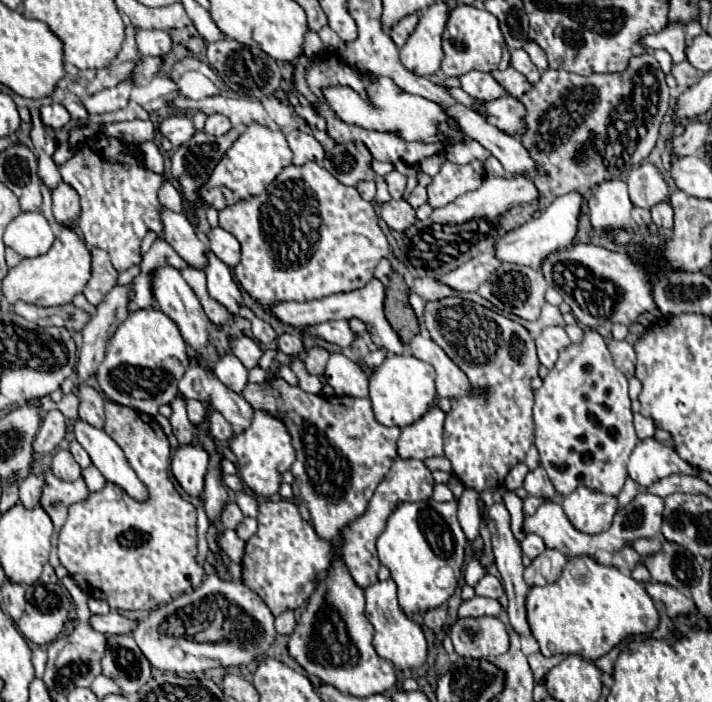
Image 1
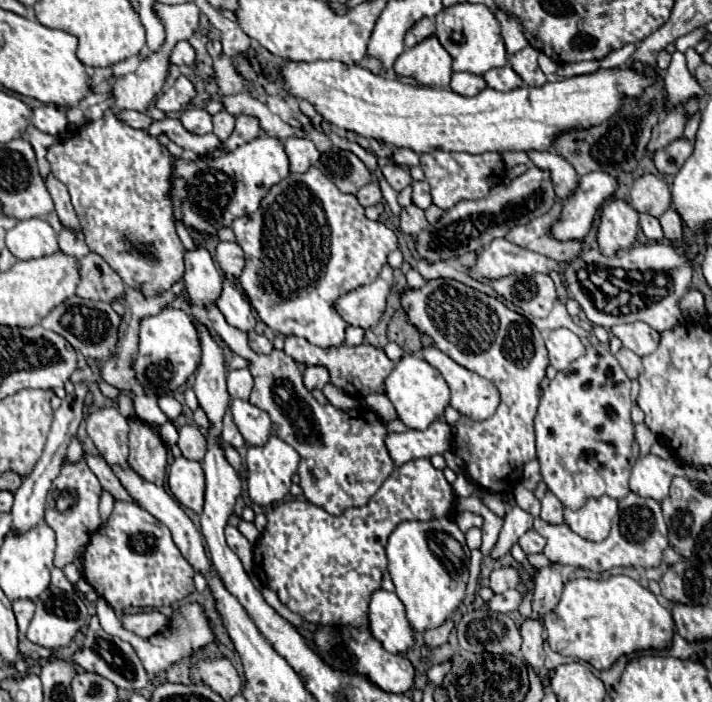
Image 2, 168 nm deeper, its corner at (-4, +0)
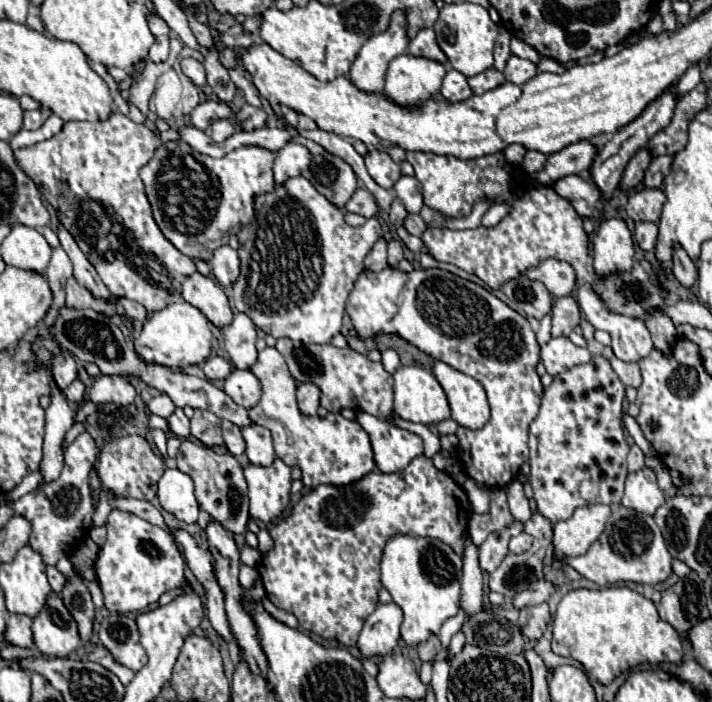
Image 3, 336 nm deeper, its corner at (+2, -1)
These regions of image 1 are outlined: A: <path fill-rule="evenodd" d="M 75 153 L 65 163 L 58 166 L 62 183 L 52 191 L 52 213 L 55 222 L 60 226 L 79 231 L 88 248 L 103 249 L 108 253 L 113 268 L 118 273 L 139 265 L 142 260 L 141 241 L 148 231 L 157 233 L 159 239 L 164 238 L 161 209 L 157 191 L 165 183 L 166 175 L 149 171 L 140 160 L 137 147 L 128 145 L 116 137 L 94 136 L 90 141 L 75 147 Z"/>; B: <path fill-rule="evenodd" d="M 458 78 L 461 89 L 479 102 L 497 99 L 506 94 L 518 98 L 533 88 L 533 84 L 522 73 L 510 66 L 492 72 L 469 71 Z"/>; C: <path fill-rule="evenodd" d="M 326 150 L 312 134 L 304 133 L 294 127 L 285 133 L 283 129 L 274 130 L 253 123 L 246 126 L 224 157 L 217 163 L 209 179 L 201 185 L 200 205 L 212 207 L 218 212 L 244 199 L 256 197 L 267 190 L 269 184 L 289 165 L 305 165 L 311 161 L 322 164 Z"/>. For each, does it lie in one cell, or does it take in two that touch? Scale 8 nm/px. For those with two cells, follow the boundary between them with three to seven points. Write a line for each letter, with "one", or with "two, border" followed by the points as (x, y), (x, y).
A: two, border (62, 182), (66, 182), (79, 198), (80, 214), (77, 217), (79, 230)
B: two, border (490, 72), (494, 80), (506, 93)
C: two, border (286, 133), (286, 142), (292, 153), (292, 163)

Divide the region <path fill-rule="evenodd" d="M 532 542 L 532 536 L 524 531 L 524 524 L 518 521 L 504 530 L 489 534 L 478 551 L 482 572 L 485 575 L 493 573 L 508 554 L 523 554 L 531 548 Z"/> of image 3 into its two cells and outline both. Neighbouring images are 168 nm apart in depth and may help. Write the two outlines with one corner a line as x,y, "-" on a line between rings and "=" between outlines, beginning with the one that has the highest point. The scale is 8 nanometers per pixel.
514,521
508,528
489,534
478,551
479,566
485,575
493,573
499,567
499,564
509,554
510,539
512,536
520,534
521,531
524,531
524,524
=
521,531
520,534
512,536
508,544
508,553
512,555
523,554
531,548
533,538
530,534

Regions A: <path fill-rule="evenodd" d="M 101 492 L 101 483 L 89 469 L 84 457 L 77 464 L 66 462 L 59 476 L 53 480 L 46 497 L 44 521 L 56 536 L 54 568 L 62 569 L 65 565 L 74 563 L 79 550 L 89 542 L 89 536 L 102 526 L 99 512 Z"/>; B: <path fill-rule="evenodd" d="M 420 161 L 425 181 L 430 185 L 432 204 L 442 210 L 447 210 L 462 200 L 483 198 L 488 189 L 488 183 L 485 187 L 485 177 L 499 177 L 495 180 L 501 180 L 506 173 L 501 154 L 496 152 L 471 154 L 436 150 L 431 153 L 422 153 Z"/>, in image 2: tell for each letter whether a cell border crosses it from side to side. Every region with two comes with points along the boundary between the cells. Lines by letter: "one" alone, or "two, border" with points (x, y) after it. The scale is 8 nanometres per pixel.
A: one
B: one

